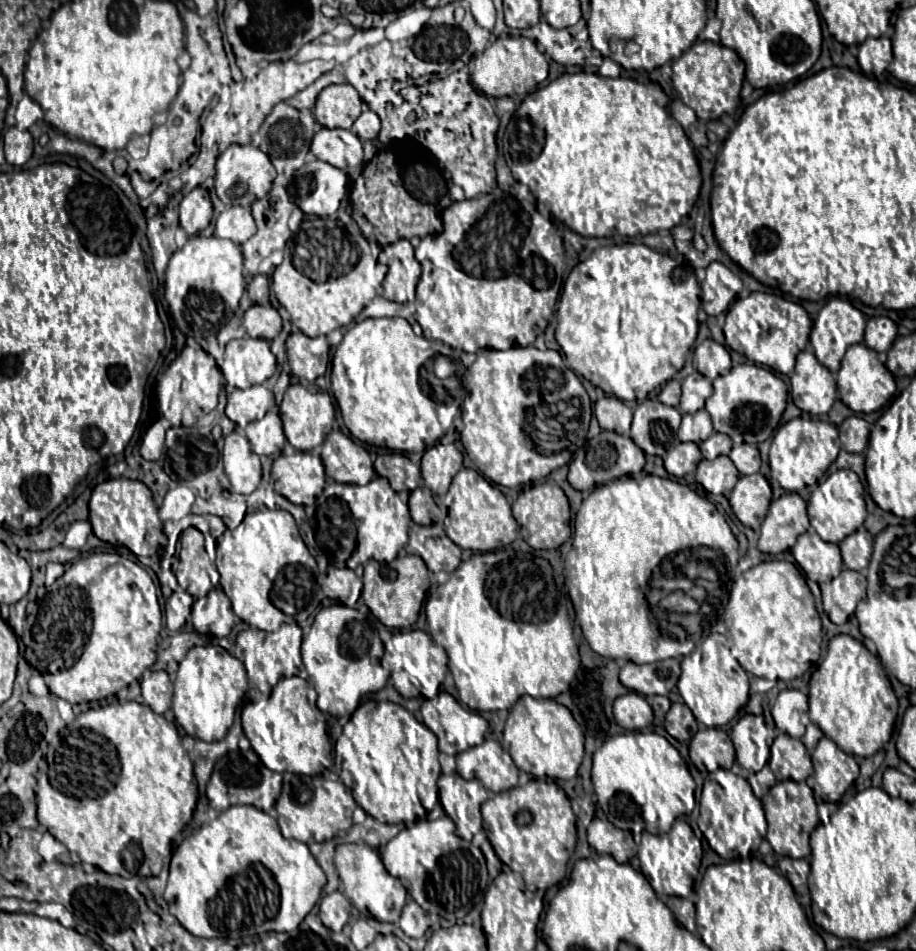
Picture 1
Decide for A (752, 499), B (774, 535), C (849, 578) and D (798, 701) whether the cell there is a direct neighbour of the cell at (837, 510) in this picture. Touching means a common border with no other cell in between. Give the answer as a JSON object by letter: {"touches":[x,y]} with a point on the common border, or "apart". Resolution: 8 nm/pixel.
{"A":"apart","B":{"touches":[807,515]},"C":"apart","D":"apart"}

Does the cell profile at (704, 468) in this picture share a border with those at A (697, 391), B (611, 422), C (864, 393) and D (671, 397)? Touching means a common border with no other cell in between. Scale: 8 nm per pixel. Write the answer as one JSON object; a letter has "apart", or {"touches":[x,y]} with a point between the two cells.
{"A":"apart","B":"apart","C":"apart","D":"apart"}

